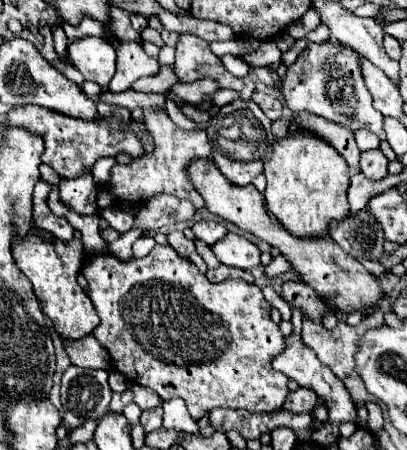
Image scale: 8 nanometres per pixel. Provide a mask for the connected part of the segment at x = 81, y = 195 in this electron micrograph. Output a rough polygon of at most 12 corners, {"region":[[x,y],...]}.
{"region":[[91,174],[59,182],[59,196],[79,214],[93,214]]}

